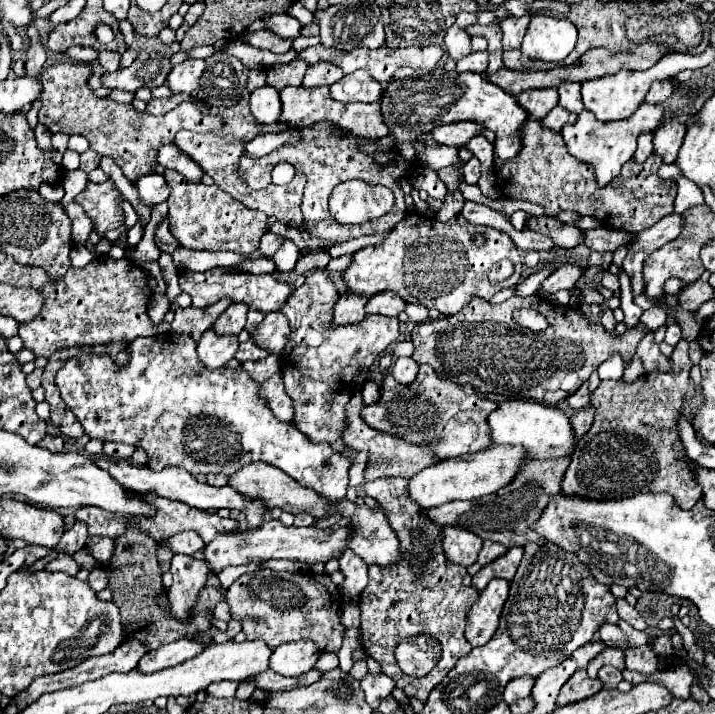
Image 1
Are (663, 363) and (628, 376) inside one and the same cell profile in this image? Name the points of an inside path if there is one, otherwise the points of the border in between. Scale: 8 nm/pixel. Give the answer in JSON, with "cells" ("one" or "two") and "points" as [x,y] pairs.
{"cells":"two","points":[[636,353],[637,356],[641,358],[641,362],[643,362],[643,373]]}

